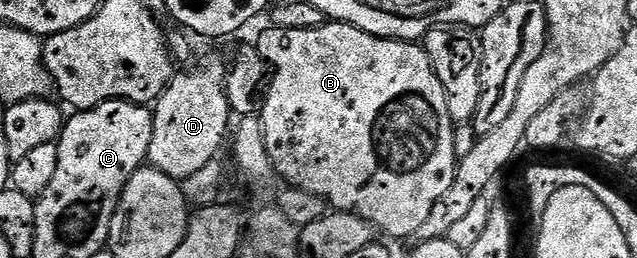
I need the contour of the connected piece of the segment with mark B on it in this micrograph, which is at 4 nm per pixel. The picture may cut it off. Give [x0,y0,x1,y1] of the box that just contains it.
[255,20,459,239]

